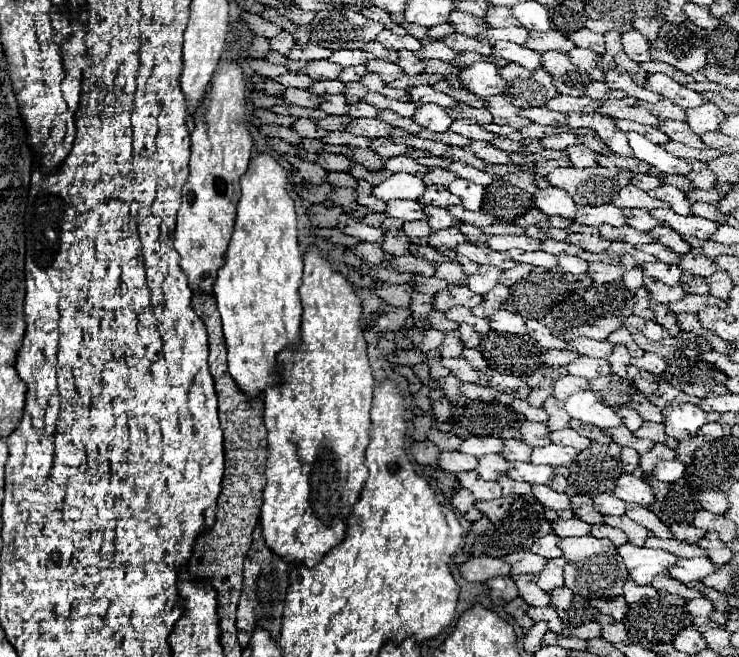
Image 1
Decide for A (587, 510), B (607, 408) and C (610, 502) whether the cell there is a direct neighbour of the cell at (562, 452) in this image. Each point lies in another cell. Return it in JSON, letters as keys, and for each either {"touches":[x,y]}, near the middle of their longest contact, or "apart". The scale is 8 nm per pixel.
{"A":"apart","B":"apart","C":"apart"}

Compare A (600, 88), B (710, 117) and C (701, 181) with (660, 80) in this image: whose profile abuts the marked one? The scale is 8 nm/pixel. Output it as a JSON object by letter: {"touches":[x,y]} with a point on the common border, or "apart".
{"A":"apart","B":{"touches":[698,104]},"C":"apart"}

